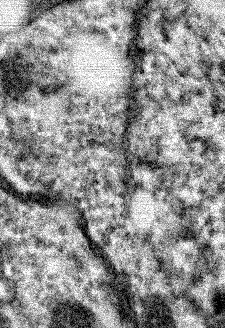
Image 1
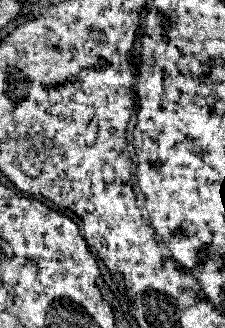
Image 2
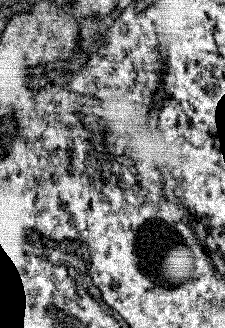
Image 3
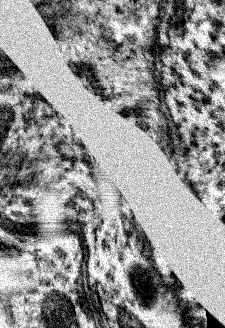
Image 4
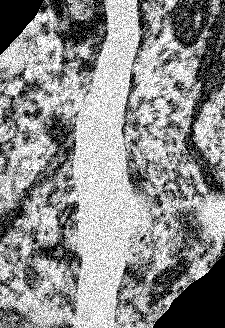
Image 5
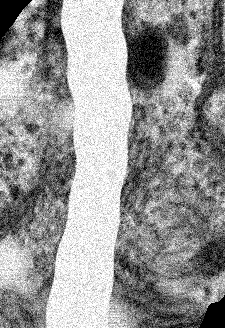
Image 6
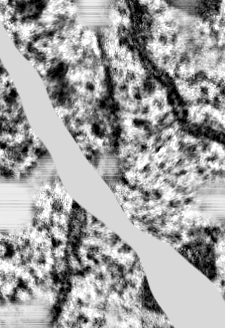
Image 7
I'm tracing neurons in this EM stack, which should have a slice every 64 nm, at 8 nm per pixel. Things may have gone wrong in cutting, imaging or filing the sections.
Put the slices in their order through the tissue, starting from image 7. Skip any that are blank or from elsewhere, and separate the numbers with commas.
7, 1, 2, 5, 4, 6, 3

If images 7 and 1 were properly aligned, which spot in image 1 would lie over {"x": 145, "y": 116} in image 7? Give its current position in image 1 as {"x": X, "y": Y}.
{"x": 103, "y": 210}

